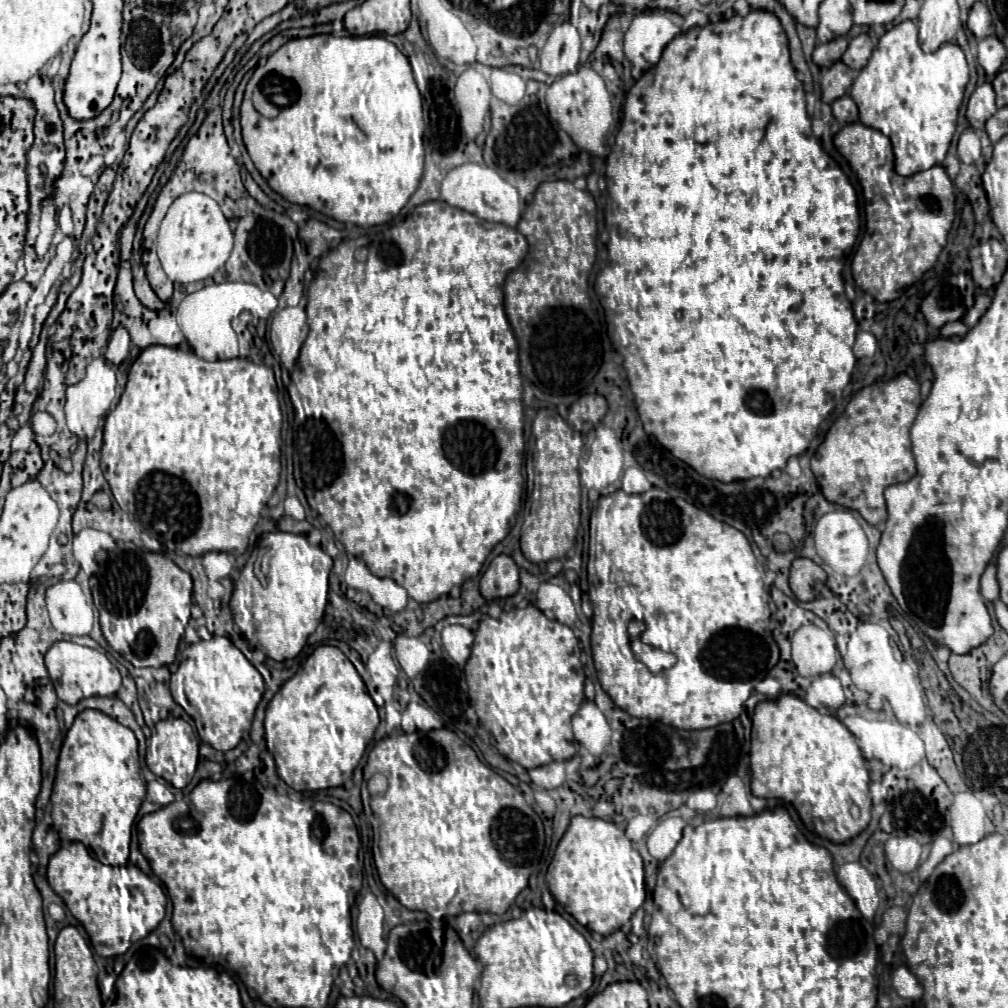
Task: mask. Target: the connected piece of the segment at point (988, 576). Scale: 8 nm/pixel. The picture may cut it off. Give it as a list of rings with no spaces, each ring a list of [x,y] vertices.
[[[988,564],[980,582],[982,582],[982,596],[986,600],[994,602],[1000,598],[1000,590],[998,590],[998,582],[996,582],[996,564]]]

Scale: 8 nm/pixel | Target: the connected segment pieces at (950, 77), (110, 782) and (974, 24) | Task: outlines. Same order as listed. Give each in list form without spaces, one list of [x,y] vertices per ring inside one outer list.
[[[906,20],[880,38],[868,64],[854,80],[850,96],[860,110],[860,122],[892,140],[896,172],[900,176],[912,176],[942,164],[956,134],[958,110],[968,80],[970,70],[958,44],[948,42],[934,54],[926,54],[918,44],[918,26]]]
[[[84,710],[76,716],[72,728],[68,730],[62,750],[58,758],[58,770],[54,780],[52,792],[52,820],[54,830],[60,834],[62,840],[76,840],[82,842],[88,852],[104,866],[112,866],[112,880],[118,888],[118,900],[126,900],[126,866],[130,864],[130,842],[134,818],[140,810],[140,804],[146,796],[146,782],[140,776],[140,762],[138,762],[138,740],[130,728],[124,728],[120,722],[104,716],[104,712]]]
[[[976,2],[976,4],[970,8],[970,14],[968,14],[968,22],[966,22],[966,26],[970,28],[970,32],[972,32],[978,40],[994,34],[992,18],[990,18],[990,12],[988,12],[986,4]]]

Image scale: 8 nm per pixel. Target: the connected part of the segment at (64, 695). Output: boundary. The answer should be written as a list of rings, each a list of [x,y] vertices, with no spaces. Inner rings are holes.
[[[68,640],[54,642],[46,652],[44,662],[58,698],[66,704],[76,704],[88,696],[114,696],[122,684],[118,668],[106,658],[106,654]]]

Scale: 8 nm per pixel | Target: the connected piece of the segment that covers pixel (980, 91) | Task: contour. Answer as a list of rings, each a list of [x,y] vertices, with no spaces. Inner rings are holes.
[[[980,84],[974,94],[970,96],[970,102],[968,102],[968,108],[966,108],[966,118],[970,122],[972,128],[976,130],[982,130],[986,120],[998,110],[996,104],[994,104],[994,92],[992,92],[992,86],[990,84]]]

